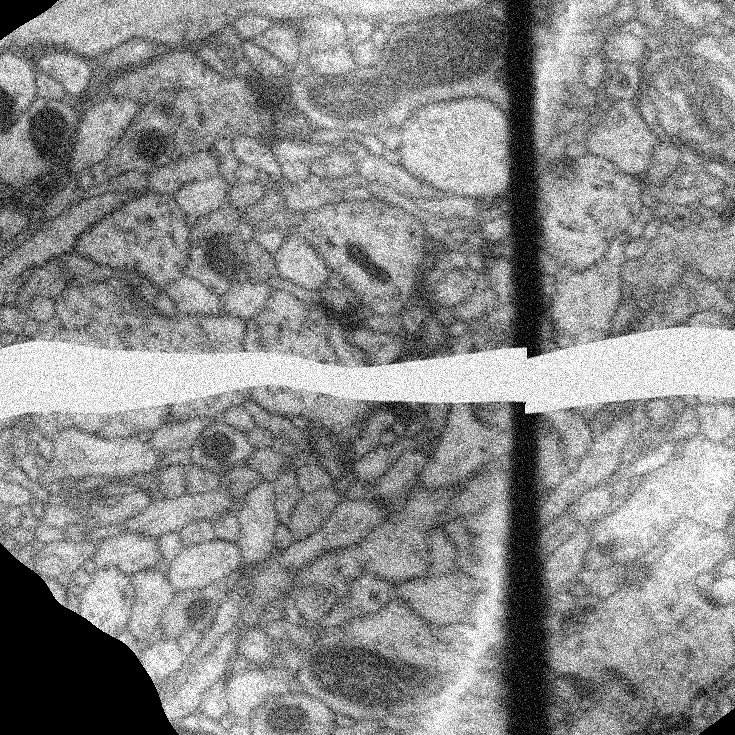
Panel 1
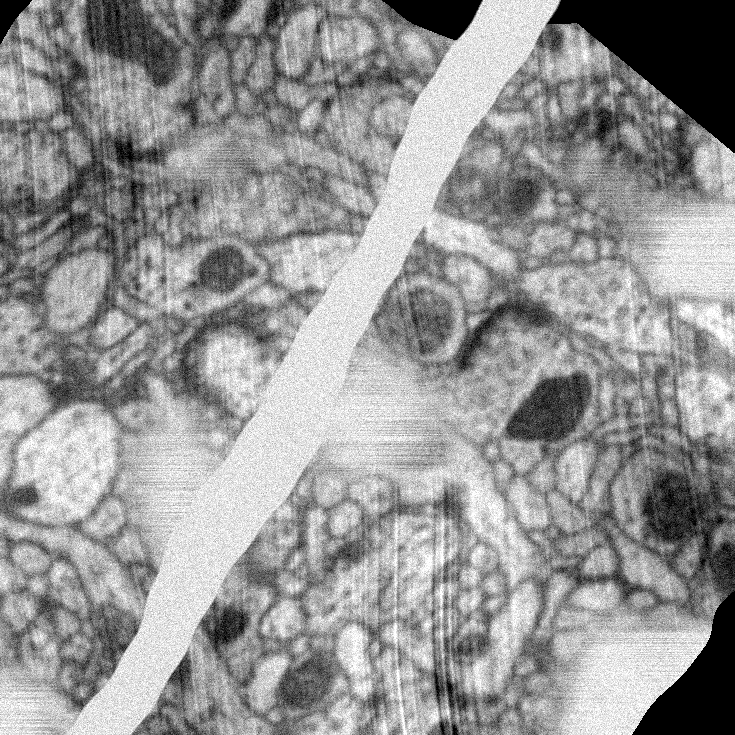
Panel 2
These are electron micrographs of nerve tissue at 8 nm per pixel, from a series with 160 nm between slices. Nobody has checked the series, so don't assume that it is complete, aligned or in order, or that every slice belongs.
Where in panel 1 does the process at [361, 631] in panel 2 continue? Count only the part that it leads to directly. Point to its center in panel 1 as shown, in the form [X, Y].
[189, 296]

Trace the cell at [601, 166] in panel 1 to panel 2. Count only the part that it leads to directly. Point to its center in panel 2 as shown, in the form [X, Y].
[193, 278]

